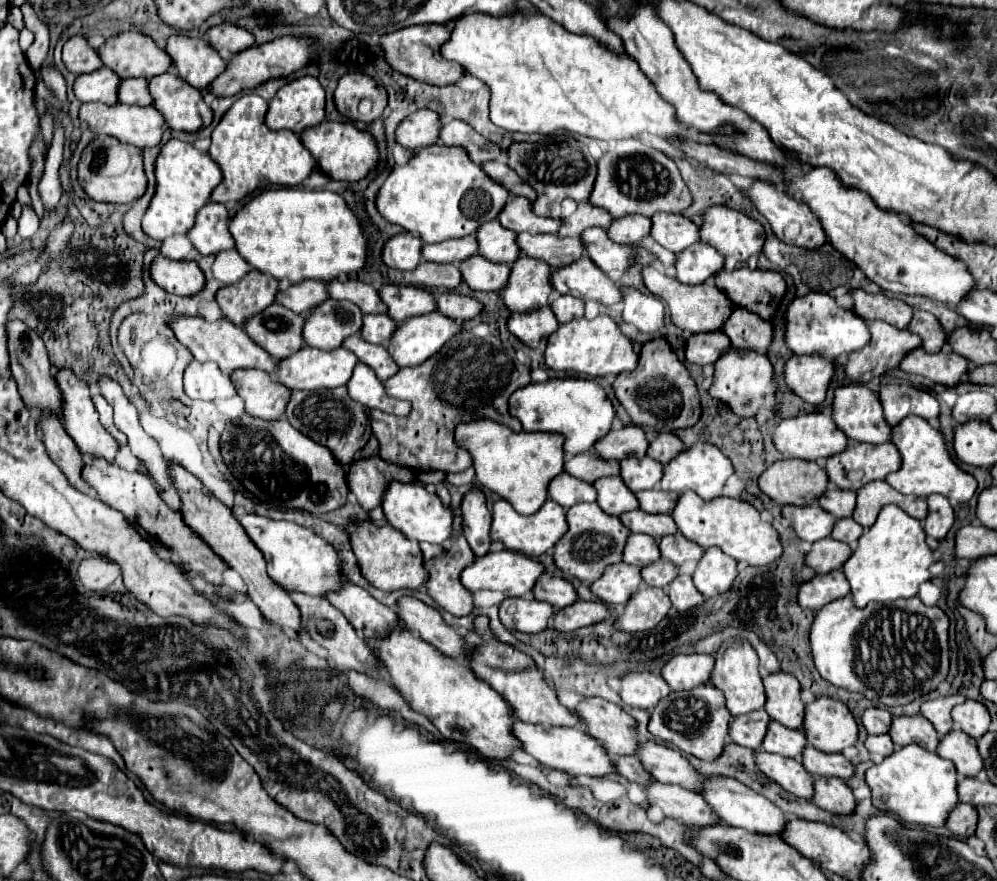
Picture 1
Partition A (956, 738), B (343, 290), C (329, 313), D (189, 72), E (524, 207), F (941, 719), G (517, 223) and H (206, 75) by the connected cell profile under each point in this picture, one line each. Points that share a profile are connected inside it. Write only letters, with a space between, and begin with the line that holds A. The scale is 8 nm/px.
A
B
C
D H
E G
F

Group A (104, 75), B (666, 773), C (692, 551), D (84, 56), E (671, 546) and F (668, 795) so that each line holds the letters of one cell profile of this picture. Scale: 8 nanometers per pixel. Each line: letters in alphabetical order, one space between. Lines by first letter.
A
B
C E
D
F

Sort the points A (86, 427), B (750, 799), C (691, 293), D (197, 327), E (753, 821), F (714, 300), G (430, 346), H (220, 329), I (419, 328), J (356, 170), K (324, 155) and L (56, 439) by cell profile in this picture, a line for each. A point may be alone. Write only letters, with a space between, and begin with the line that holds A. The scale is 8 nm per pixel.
A
B E
C F
D H
G I
J K
L

